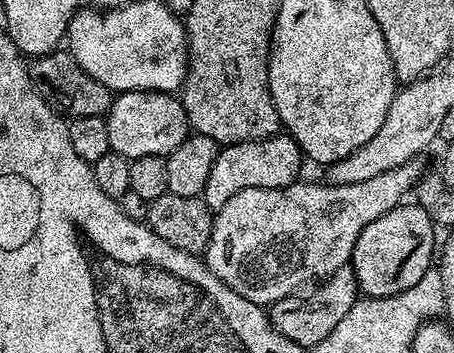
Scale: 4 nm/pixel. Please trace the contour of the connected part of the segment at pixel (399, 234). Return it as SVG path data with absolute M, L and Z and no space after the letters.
M417 204L398 205L368 224L356 240L352 257L359 291L367 298L383 298L396 296L412 288L412 284L417 284L420 276L432 269L436 258L434 230L436 223Z

